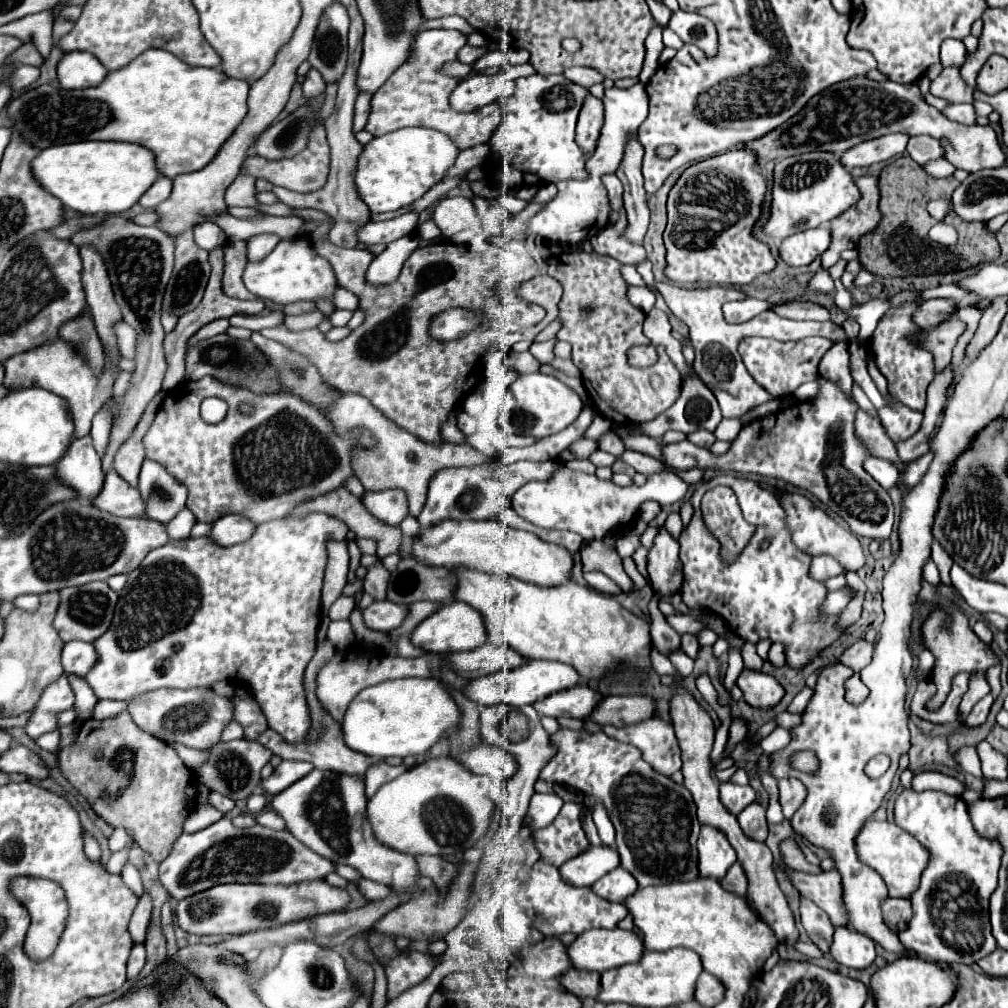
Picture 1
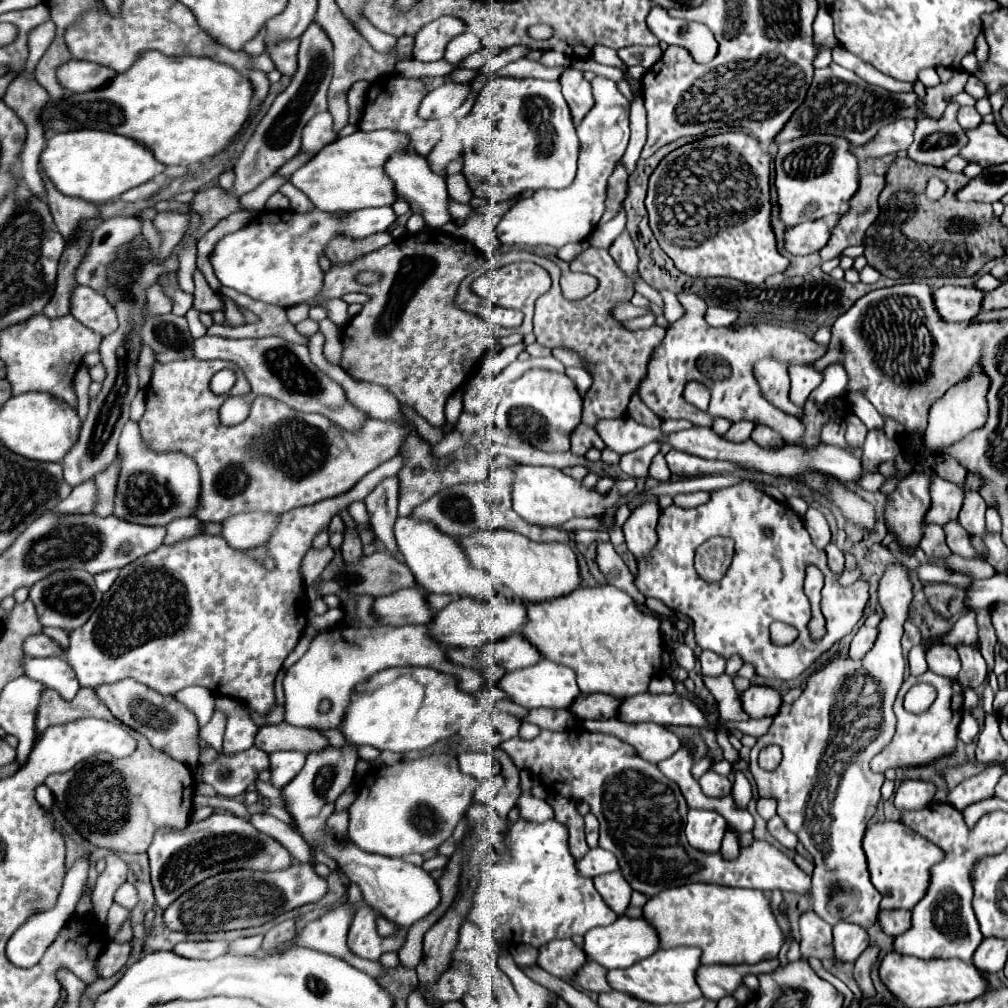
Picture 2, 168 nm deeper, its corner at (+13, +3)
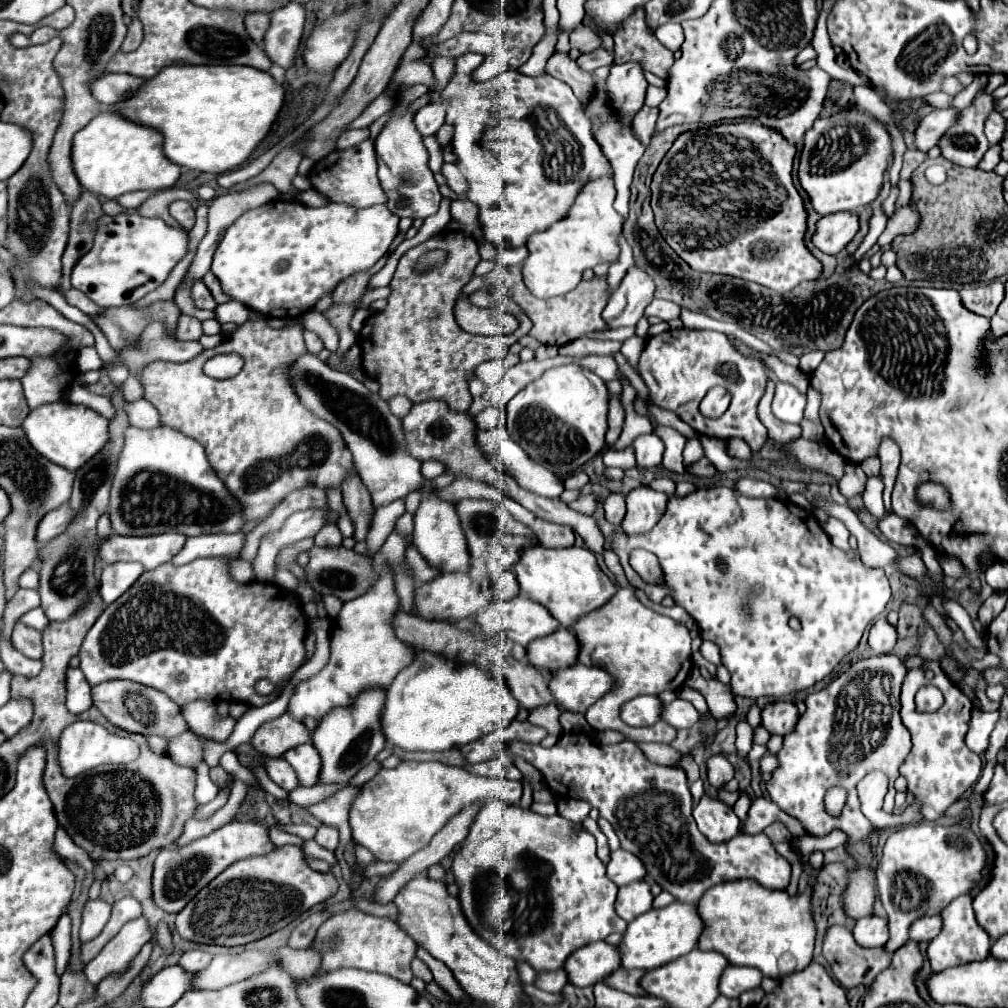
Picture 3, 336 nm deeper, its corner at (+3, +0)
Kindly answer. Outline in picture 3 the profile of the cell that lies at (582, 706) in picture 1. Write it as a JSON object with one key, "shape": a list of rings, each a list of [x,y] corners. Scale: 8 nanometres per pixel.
{"shape":[[[659,697],[631,699],[629,703],[623,705],[623,721],[633,727],[653,725],[661,721],[661,711],[663,711],[663,703],[659,701]]]}

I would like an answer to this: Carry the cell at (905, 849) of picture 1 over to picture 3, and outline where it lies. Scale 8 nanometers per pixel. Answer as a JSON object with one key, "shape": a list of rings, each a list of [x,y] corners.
{"shape":[[[945,819],[921,821],[917,825],[909,825],[893,833],[883,847],[883,857],[875,871],[879,897],[889,917],[889,941],[885,945],[887,951],[895,953],[903,943],[907,943],[909,927],[913,921],[925,915],[939,915],[953,899],[971,893],[981,881],[981,871],[985,869],[985,865],[987,865],[987,843],[973,829],[955,827]]]}

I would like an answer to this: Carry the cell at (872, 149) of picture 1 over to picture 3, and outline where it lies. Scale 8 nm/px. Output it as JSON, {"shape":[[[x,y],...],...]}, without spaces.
{"shape":[[[941,109],[929,113],[915,131],[915,147],[919,151],[929,151],[957,123],[957,119],[959,109]]]}

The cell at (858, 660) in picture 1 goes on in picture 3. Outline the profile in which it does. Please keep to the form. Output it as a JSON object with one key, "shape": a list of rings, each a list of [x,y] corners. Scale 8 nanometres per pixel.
{"shape":[[[885,617],[877,619],[869,631],[869,647],[875,653],[891,653],[897,643],[897,629]]]}

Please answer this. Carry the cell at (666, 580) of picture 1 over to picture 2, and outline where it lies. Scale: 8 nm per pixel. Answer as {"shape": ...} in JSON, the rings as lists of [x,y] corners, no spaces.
{"shape":[[[647,500],[631,512],[631,518],[623,526],[625,542],[629,552],[639,560],[653,552],[657,544],[657,520],[659,520],[657,500]]]}

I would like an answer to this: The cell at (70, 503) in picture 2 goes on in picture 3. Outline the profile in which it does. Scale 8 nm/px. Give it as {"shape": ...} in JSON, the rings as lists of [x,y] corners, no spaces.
{"shape":[[[67,505],[59,507],[59,511],[49,511],[37,525],[37,533],[35,539],[39,545],[47,545],[51,539],[55,539],[55,535],[59,535],[59,531],[63,531],[63,527],[67,527],[67,523],[71,521],[71,511],[67,511]]]}

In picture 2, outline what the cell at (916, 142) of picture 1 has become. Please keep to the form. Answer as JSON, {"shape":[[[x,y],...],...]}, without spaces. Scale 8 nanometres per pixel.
{"shape":[[[947,104],[947,110],[941,120],[919,120],[913,134],[913,144],[907,148],[907,156],[917,164],[943,166],[945,160],[953,158],[965,146],[965,130],[957,124],[959,104]]]}

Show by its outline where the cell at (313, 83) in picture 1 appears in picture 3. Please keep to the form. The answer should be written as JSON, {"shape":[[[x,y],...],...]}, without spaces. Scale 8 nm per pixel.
{"shape":[[[287,3],[269,13],[271,25],[263,37],[263,51],[283,69],[293,65],[305,23],[305,9],[299,3]]]}

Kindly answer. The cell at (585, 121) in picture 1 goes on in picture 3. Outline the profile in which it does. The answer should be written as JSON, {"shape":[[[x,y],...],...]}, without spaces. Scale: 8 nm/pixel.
{"shape":[[[555,51],[551,55],[551,59],[547,61],[547,67],[545,71],[561,81],[565,81],[577,95],[579,101],[587,103],[589,99],[589,91],[597,87],[597,81],[593,75],[589,75],[587,71],[583,71],[571,57],[569,53],[561,53],[561,51]]]}

